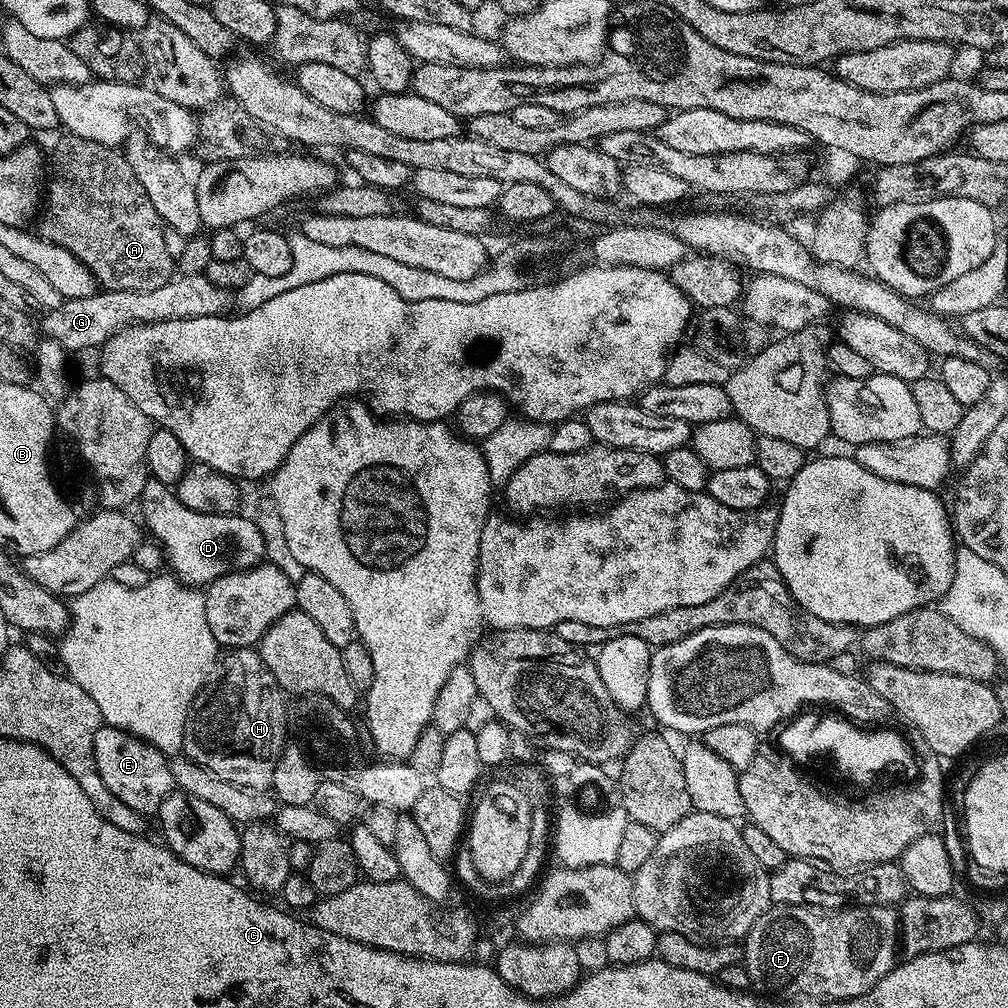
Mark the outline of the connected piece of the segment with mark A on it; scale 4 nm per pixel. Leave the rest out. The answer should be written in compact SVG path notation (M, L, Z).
M61 137L52 156L50 152L50 179L39 217L39 235L62 250L70 250L94 274L101 289L150 291L170 283L174 257L166 250L164 223L142 190L127 155L86 138Z

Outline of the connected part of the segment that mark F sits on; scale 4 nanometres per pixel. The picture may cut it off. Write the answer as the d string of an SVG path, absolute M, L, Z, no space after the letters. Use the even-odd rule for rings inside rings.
M772 904L760 915L758 922L754 922L754 926L748 932L747 936L742 941L744 950L744 959L742 961L742 968L748 971L748 980L753 984L751 987L765 988L765 993L775 994L780 996L792 996L791 998L811 998L813 1001L825 1000L831 1002L833 1000L849 1000L855 996L866 994L872 987L882 978L886 978L886 974L890 974L890 970L896 967L898 963L898 945L900 943L900 918L897 909L892 906L885 906L882 904L870 904L867 906L844 906L841 912L828 912L832 910L821 910L816 906L809 906L807 904Z

